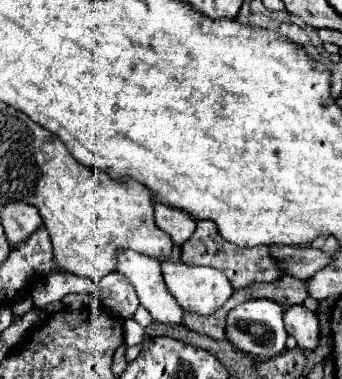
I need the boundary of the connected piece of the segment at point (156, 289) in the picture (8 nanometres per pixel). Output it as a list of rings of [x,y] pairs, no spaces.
[[[124,249],[116,255],[116,273],[132,283],[138,299],[142,301],[140,305],[144,305],[156,321],[172,325],[182,321],[184,311],[164,287],[158,259]]]

